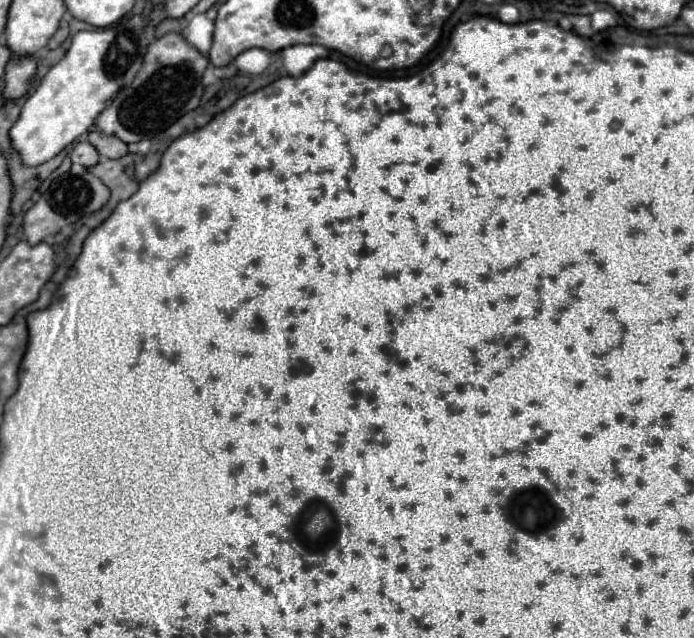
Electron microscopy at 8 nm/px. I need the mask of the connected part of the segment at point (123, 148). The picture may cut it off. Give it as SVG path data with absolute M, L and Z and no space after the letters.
M89 132L89 142L97 148L99 156L105 158L123 158L127 154L127 144L123 144L117 136L107 136L103 132Z

